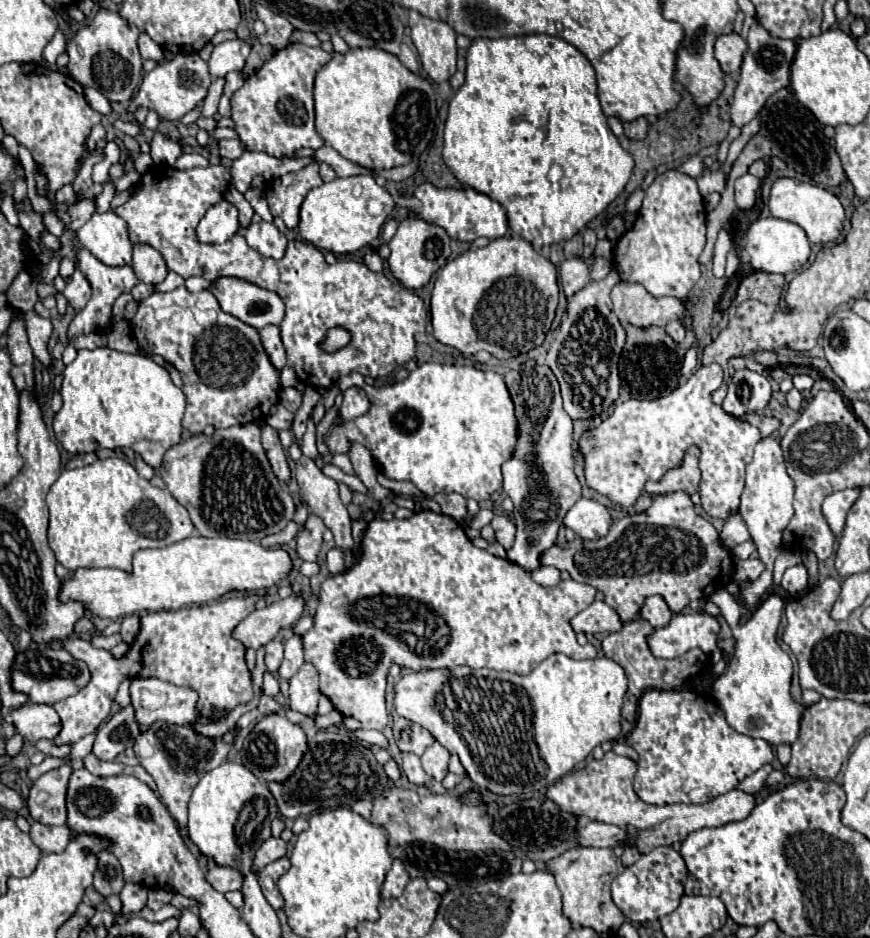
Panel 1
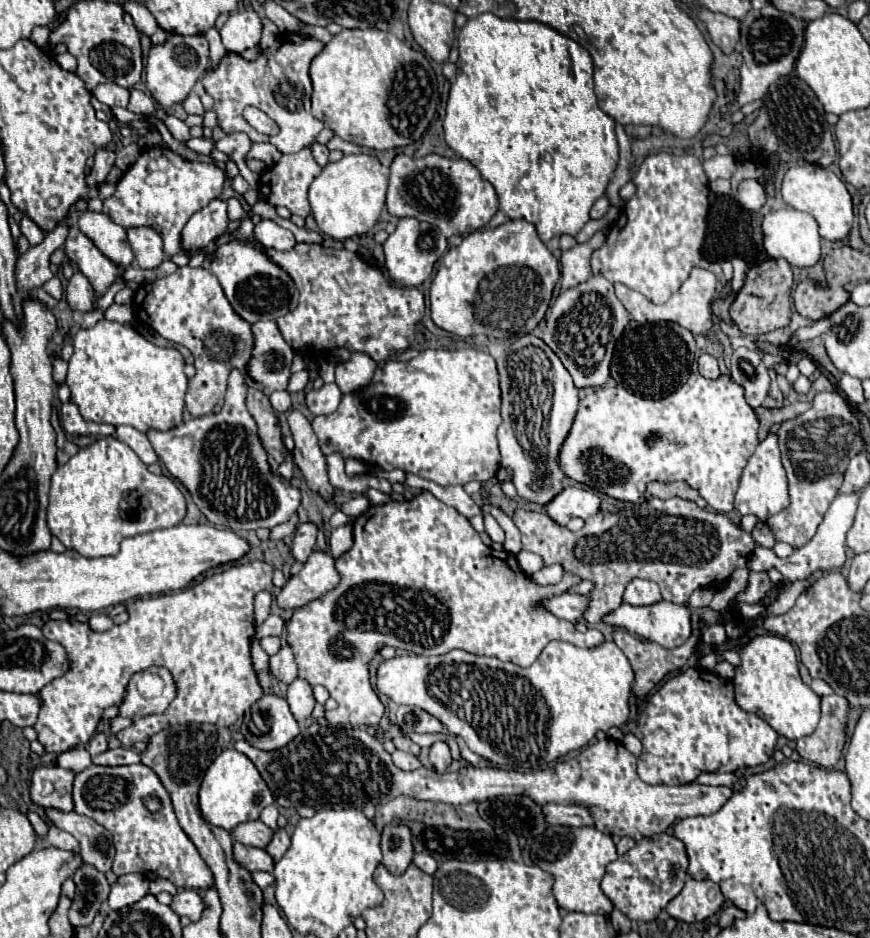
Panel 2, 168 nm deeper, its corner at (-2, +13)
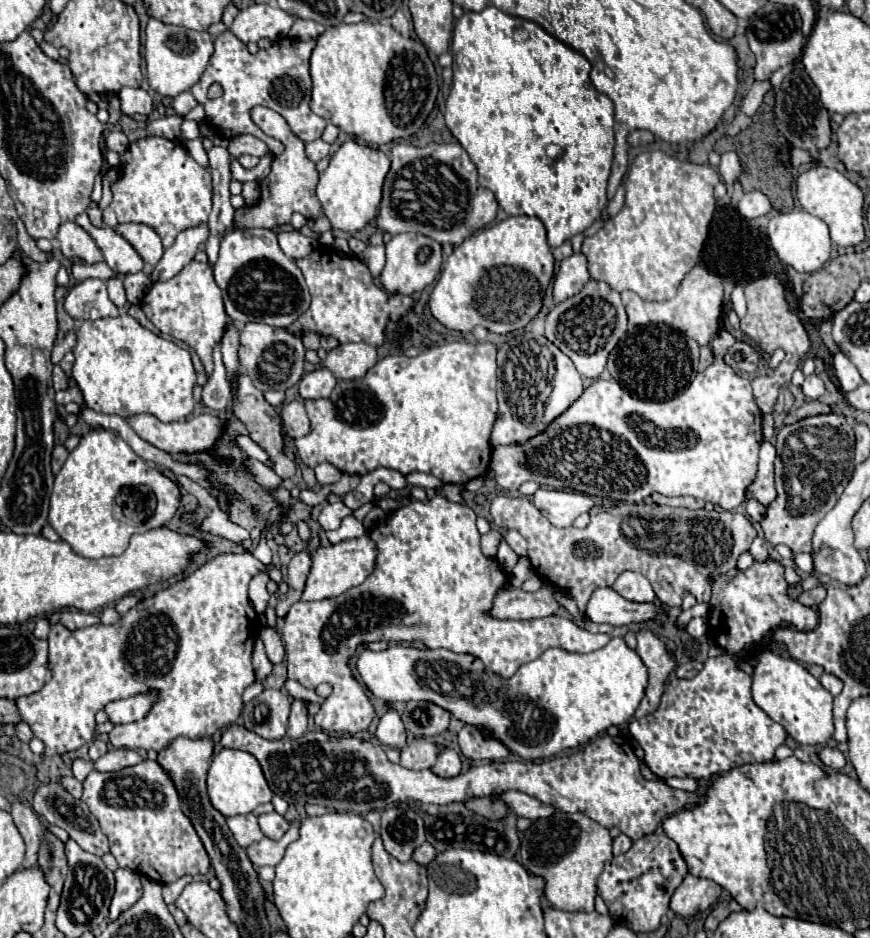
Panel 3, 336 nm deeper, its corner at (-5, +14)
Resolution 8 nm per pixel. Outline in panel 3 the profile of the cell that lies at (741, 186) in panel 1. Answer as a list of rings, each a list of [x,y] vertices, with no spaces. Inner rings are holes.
[[[751,190],[747,192],[741,200],[739,200],[739,214],[747,220],[751,218],[759,218],[759,216],[765,216],[771,212],[771,204],[767,200],[767,196],[759,190]]]

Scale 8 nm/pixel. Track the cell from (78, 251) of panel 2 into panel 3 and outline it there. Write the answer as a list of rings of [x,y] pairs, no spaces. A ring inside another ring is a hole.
[[[65,222],[61,224],[59,232],[57,232],[57,240],[59,240],[59,248],[67,258],[77,258],[77,260],[85,260],[87,264],[99,262],[103,260],[101,250],[97,248],[97,244],[93,242],[93,238],[75,222]]]

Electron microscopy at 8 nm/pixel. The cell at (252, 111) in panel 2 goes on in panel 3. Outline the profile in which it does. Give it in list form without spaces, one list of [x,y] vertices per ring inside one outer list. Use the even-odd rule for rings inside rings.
[[[257,106],[257,108],[253,108],[251,116],[253,116],[253,122],[267,136],[276,138],[285,144],[285,152],[281,156],[275,156],[269,176],[259,182],[261,196],[259,196],[257,204],[253,204],[249,208],[249,214],[235,214],[233,228],[267,228],[267,230],[271,230],[275,226],[289,224],[293,212],[303,214],[307,220],[315,220],[315,218],[323,216],[321,204],[315,196],[315,186],[317,186],[317,180],[319,180],[319,172],[317,172],[315,164],[305,156],[305,144],[291,132],[287,120],[281,114],[273,112],[271,108]]]

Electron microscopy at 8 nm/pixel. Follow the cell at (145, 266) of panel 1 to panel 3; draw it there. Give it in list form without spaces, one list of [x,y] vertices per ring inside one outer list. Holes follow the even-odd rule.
[[[117,224],[115,232],[121,234],[147,264],[157,264],[163,256],[163,244],[157,232],[145,224]]]

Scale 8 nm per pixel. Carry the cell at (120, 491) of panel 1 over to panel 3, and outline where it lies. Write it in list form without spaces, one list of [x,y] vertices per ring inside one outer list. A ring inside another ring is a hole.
[[[111,430],[87,432],[55,476],[47,522],[85,558],[119,556],[137,532],[161,528],[179,506],[179,486],[147,464]]]

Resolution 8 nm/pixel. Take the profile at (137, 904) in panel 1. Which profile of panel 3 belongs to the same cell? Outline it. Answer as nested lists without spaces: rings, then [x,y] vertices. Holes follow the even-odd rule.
[[[117,868],[115,878],[117,878],[117,888],[115,888],[111,912],[109,912],[111,920],[117,920],[121,912],[129,910],[141,898],[141,882],[137,872],[129,868]]]

